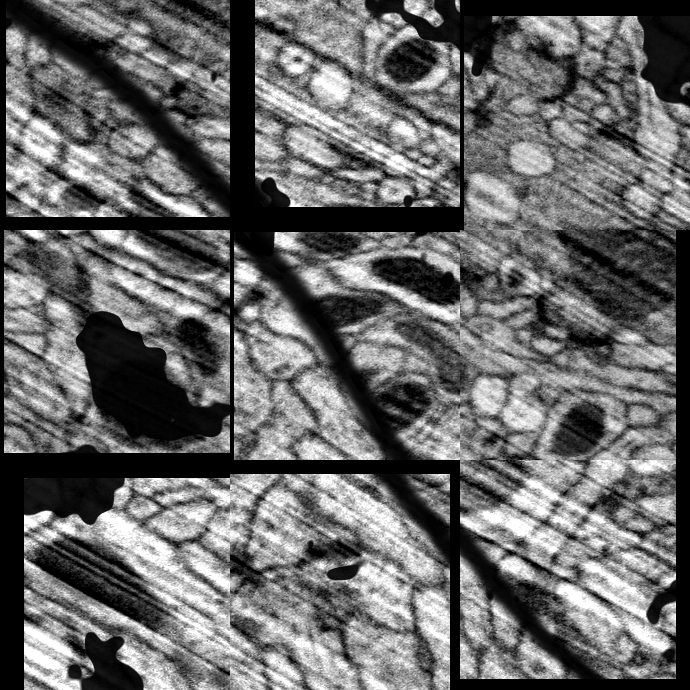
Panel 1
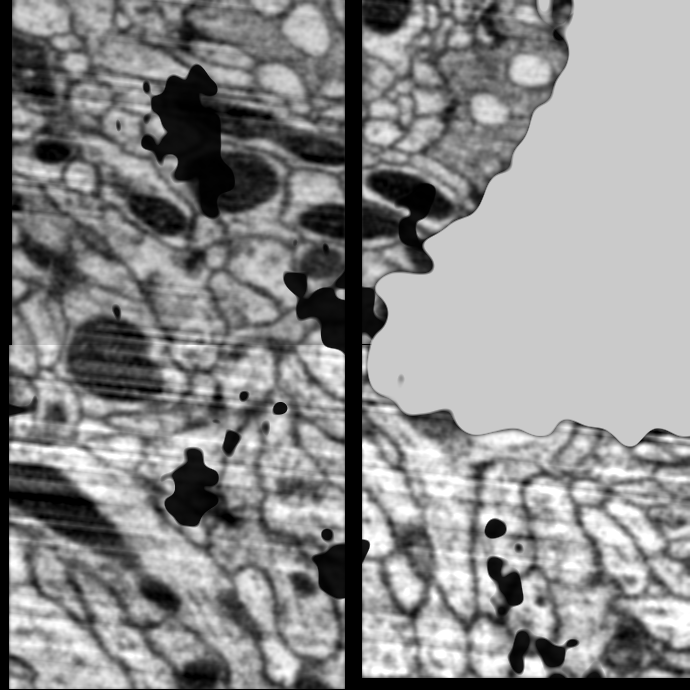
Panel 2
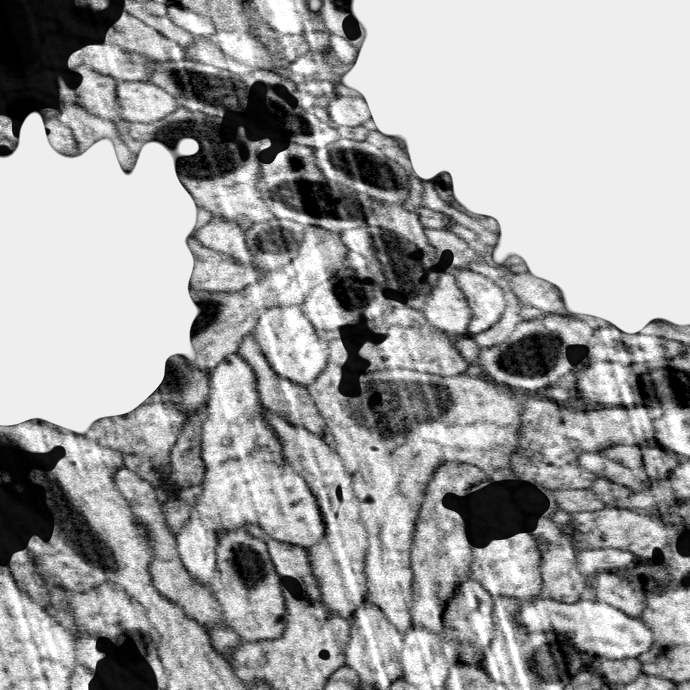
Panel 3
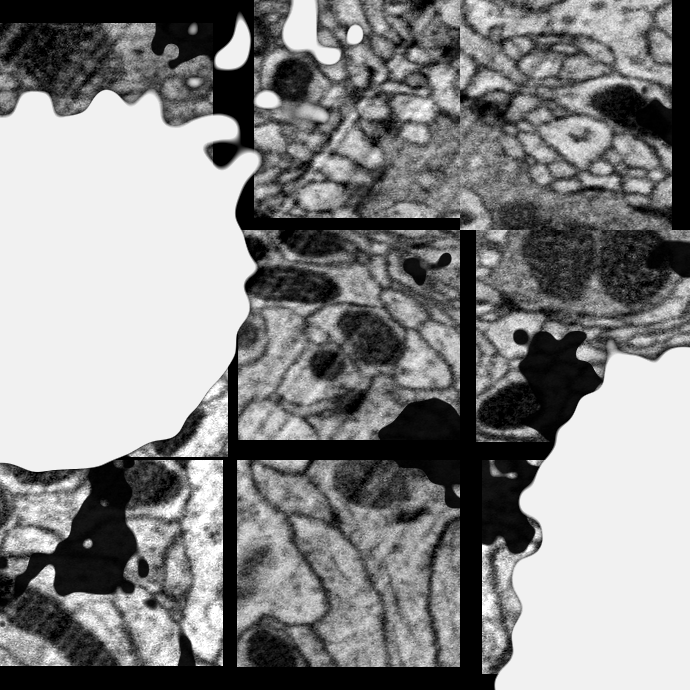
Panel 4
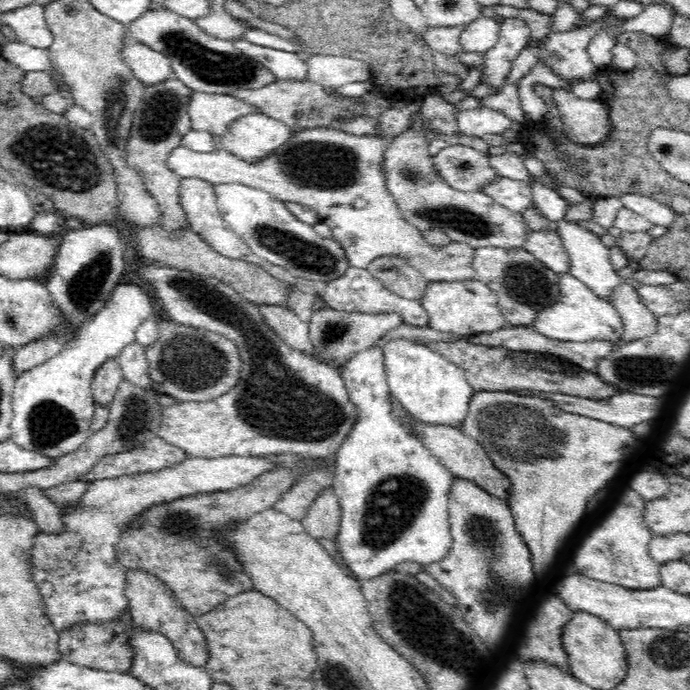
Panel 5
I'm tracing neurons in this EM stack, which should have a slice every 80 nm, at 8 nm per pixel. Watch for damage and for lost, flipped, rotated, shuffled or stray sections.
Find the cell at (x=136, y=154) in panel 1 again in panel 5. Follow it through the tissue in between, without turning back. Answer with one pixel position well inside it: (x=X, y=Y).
(x=152, y=68)

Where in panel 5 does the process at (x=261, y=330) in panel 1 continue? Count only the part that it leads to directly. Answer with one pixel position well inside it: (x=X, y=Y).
(x=357, y=290)

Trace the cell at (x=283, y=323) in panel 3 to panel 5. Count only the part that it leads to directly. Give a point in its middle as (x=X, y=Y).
(x=433, y=389)

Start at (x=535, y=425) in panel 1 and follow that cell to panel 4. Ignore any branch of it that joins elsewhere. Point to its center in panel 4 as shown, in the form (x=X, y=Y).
(x=447, y=341)

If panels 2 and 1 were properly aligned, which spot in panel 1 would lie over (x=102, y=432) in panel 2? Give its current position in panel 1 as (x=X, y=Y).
(x=160, y=511)

